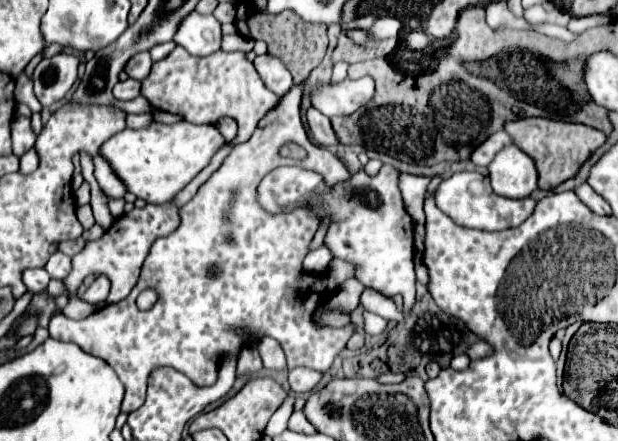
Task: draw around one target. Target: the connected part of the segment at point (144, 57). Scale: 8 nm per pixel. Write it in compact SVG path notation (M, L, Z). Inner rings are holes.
M140 52L140 54L134 54L134 56L128 60L128 66L126 66L124 70L126 70L126 74L128 74L130 78L144 80L144 78L150 74L150 68L152 68L150 52Z

